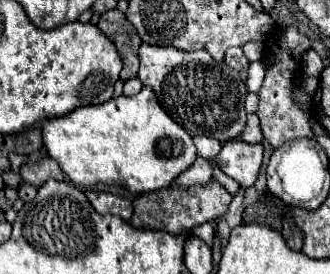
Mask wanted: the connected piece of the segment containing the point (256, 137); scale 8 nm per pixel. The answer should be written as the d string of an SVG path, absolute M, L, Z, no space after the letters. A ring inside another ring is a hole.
M249 115L247 117L245 133L239 139L247 141L247 143L261 143L263 141L263 133L261 133L261 125L259 125L259 117L257 115Z

